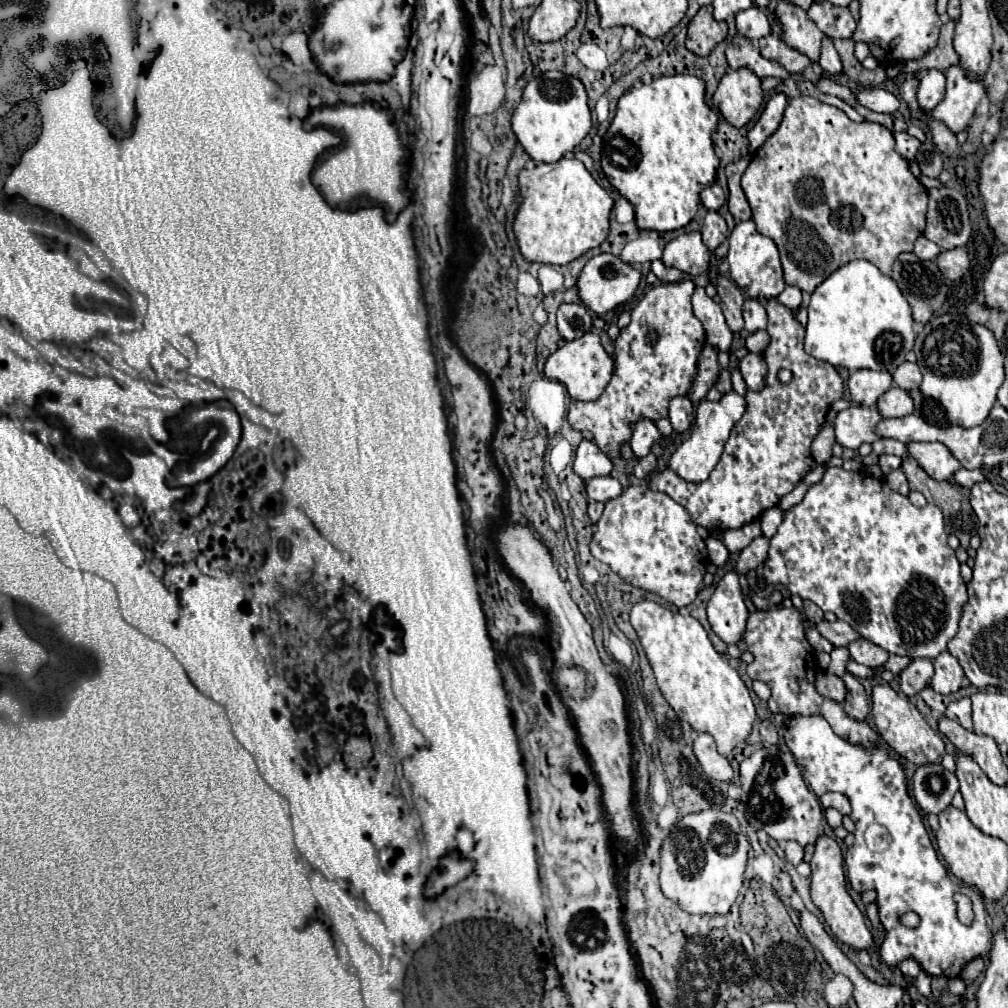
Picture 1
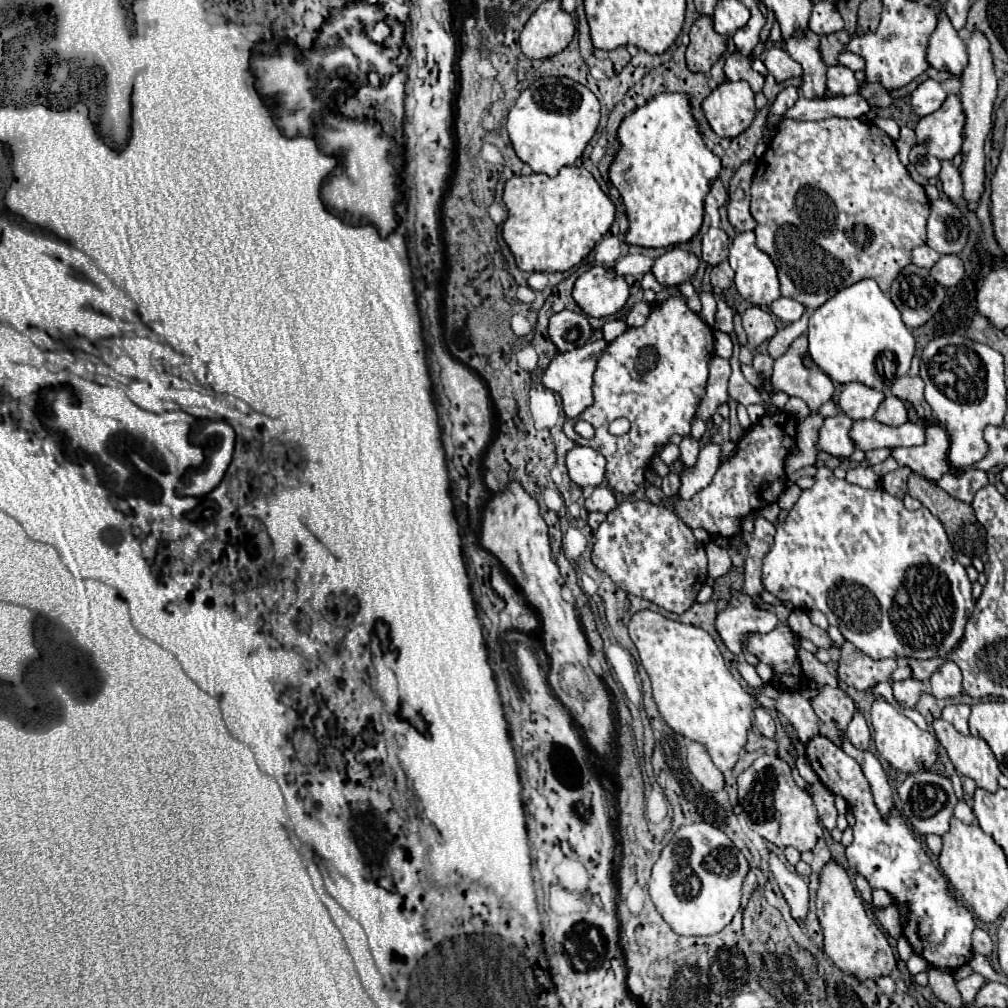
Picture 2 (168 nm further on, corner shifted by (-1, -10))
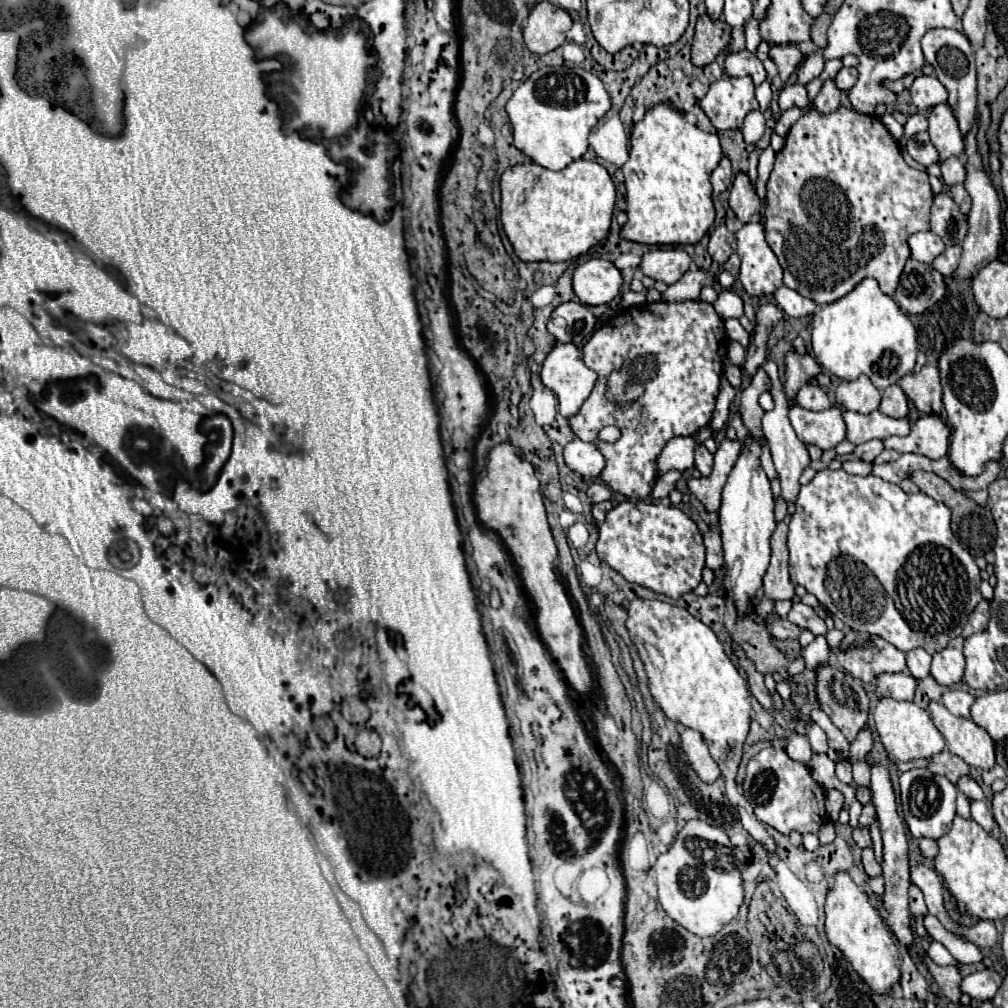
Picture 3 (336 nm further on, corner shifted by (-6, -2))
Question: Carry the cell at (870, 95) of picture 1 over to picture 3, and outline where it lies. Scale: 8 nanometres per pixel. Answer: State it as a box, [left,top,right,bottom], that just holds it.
[778,83,808,111]

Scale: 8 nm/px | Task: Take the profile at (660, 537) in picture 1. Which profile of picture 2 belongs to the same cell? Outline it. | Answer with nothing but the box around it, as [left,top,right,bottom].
[593,501,707,613]

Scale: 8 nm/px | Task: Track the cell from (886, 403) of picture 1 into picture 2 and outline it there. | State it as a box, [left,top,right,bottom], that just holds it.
[875,395,907,427]

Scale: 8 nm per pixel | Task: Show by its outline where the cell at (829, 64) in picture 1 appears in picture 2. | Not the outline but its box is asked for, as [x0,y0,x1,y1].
[827,65,859,95]

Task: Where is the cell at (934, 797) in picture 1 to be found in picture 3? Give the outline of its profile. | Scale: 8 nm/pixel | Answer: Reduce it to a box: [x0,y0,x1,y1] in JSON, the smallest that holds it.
[900,769,958,839]

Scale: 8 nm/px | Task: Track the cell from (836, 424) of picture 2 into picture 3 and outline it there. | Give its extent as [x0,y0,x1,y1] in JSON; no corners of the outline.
[788,405,846,451]

